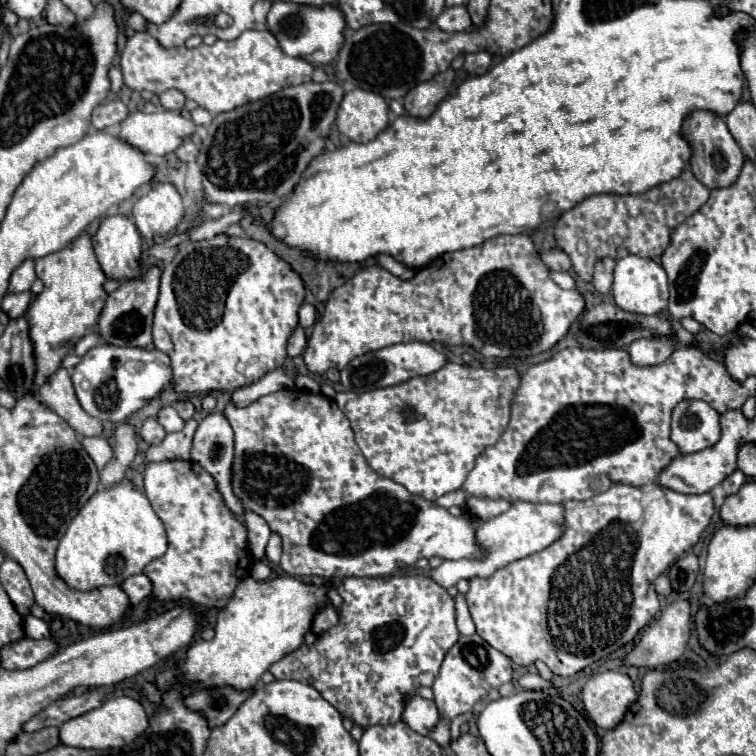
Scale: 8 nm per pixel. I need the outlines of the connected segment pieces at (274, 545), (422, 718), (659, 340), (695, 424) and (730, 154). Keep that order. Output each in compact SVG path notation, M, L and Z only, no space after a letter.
M273 534L271 538L269 538L269 544L267 544L267 550L265 550L265 554L267 554L267 560L271 560L271 562L279 562L279 534Z
M415 694L409 704L405 706L403 712L403 722L407 722L407 726L419 734L429 734L429 730L437 724L437 706L433 700L425 700L419 694Z
M655 336L655 340L635 340L627 348L631 360L639 366L661 364L671 356L673 350L675 348L671 348L671 340L667 340L667 336Z
M683 400L675 406L671 440L683 456L713 446L719 436L719 414L707 402Z
M697 110L685 118L683 136L689 140L689 144L693 148L691 172L703 186L713 190L713 188L727 188L727 186L735 184L735 180L739 178L739 172L745 164L745 156L741 152L741 148L737 146L737 142L733 140L723 118L715 116L713 112Z

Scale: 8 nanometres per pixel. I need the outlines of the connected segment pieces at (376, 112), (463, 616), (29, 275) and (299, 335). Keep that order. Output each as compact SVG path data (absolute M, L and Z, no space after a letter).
M357 88L343 96L335 124L351 142L369 142L389 124L389 108L383 96Z
M459 594L455 598L455 610L457 610L457 628L463 636L471 636L475 634L475 624L471 620L471 614L467 610L467 604L465 604L465 596Z
M25 260L13 274L9 280L9 292L27 292L31 288L31 284L35 282L35 264L33 260Z
M299 326L299 328L293 332L293 336L289 338L289 344L287 344L287 354L289 354L291 358L301 356L301 354L303 354L303 350L305 350L305 346L307 346L305 330Z

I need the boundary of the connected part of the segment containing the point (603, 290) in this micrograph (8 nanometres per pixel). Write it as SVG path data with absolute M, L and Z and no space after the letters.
M603 258L595 264L595 274L593 274L593 286L599 294L607 296L611 292L611 284L613 284L613 268L615 268L615 260L613 258Z

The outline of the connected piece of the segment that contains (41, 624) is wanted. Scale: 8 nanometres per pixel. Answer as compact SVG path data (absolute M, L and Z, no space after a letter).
M23 616L23 624L25 624L25 634L29 638L41 640L41 638L49 638L49 626L45 620L35 618L35 616Z

